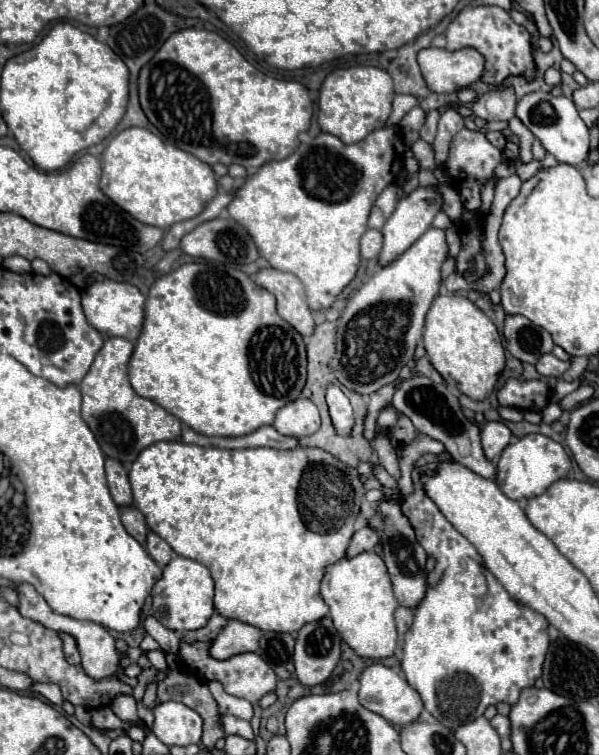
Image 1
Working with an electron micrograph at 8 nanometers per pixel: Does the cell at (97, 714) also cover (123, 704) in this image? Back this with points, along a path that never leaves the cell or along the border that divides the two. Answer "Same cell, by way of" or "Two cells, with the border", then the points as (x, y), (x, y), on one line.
Two cells, with the border (111, 706), (112, 711), (120, 719), (133, 723), (134, 725)

